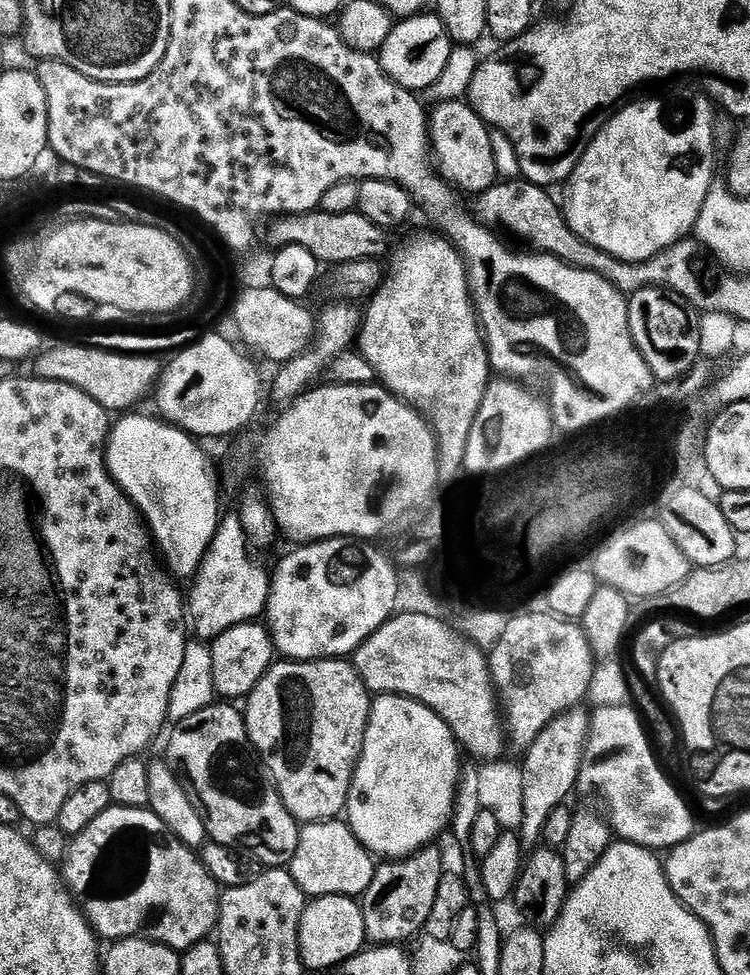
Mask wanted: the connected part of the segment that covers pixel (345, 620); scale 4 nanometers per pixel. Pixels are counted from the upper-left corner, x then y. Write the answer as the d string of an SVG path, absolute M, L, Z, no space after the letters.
M293 547L293 552L271 573L268 585L268 607L266 609L266 626L272 634L272 643L277 653L290 660L323 660L325 658L344 658L355 653L362 641L371 636L378 628L378 608L368 606L368 596L358 596L356 588L332 586L328 582L328 552L322 548L312 547L312 552L305 552L301 547Z

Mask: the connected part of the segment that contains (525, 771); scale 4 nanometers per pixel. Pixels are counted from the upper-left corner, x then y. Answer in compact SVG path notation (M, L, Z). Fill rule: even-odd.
M579 711L564 713L550 721L545 730L542 730L539 737L534 740L531 746L525 749L524 762L521 761L522 770L522 822L518 835L521 847L532 850L541 841L543 828L555 808L563 805L566 796L577 787L578 781L572 776L572 748L584 748L588 737L589 717L580 716Z

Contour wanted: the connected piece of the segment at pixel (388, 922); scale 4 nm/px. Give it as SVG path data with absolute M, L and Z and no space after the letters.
M425 846L411 856L392 858L377 867L362 897L366 934L373 945L399 945L400 940L419 937L438 894L438 882L446 871L444 856L436 846Z

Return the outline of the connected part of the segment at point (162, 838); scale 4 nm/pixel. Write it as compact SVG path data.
M147 807L106 809L94 818L90 836L100 840L102 855L121 859L116 864L116 872L108 876L108 888L92 888L92 876L84 872L84 860L90 859L92 852L84 848L83 835L71 837L62 861L62 880L73 897L84 899L84 918L97 937L104 939L105 936L108 942L127 940L143 933L140 931L144 923L155 912L165 912L168 915L168 947L187 950L203 941L211 928L213 931L217 927L220 885L204 868L201 857L167 831Z

